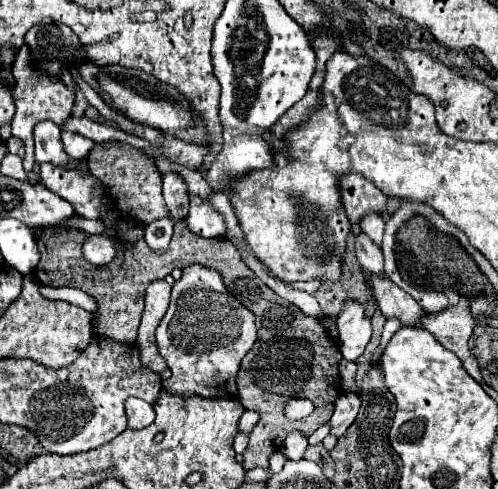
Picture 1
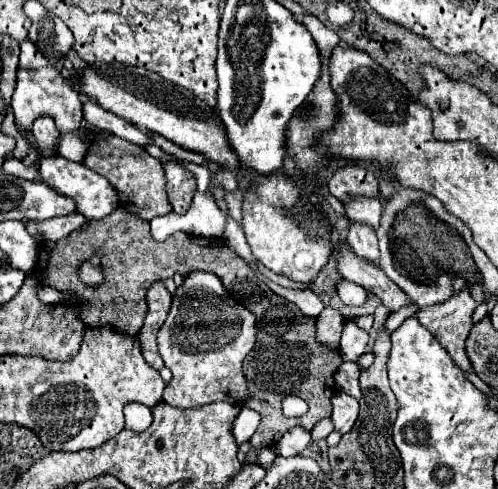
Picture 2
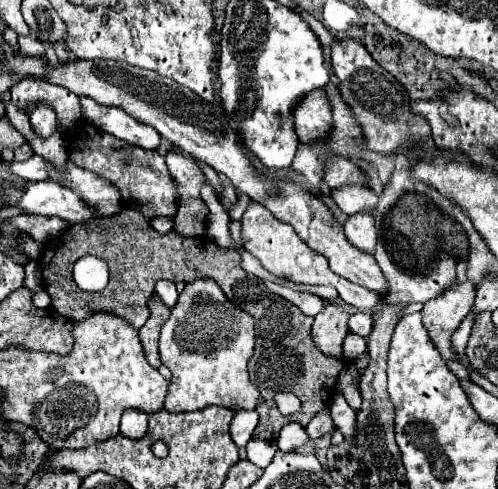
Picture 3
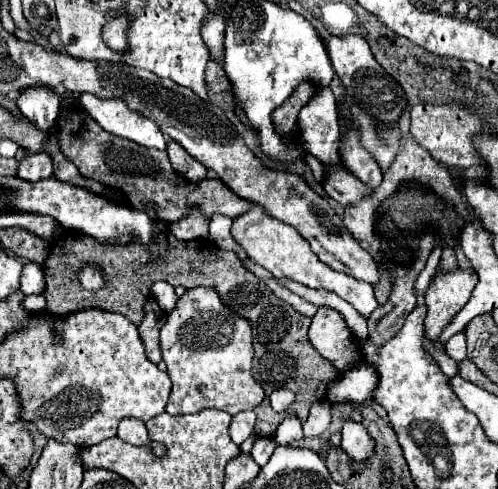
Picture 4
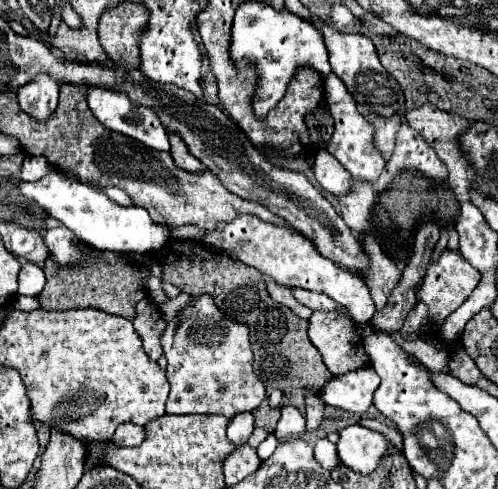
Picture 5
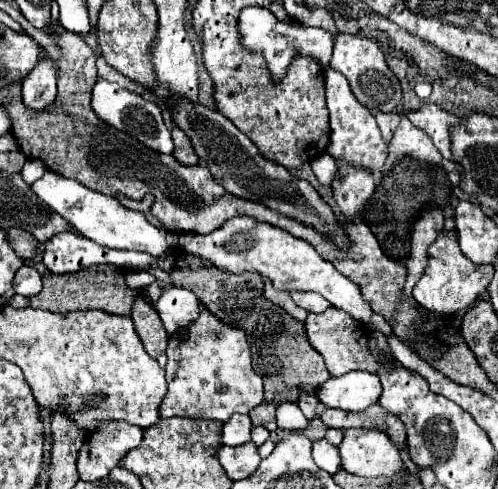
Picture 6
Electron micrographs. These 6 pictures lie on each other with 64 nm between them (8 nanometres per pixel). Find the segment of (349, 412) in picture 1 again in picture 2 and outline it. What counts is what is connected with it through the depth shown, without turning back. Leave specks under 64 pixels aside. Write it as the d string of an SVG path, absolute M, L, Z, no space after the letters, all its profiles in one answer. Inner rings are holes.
M338 392L332 398L332 422L340 434L352 430L358 416L358 402L344 392Z

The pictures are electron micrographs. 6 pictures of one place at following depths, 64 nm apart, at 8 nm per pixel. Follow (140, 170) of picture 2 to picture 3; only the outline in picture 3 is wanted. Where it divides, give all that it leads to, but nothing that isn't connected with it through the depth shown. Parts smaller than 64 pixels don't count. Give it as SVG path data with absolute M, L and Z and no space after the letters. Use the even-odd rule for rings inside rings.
M80 122L76 128L64 134L68 138L68 156L70 160L84 170L94 172L96 176L114 184L126 206L140 210L148 220L156 216L174 216L176 214L176 184L172 184L172 176L164 164L164 156L156 150L144 150L116 138L102 138L110 136L108 132L100 132L90 122Z

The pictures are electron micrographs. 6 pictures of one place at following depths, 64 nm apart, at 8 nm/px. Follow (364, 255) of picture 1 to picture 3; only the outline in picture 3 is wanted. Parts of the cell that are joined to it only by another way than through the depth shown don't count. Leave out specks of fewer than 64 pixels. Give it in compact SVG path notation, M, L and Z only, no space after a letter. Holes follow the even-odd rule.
M362 210L354 216L350 216L344 224L346 238L360 250L372 252L376 248L376 228L374 228L374 216L368 210Z

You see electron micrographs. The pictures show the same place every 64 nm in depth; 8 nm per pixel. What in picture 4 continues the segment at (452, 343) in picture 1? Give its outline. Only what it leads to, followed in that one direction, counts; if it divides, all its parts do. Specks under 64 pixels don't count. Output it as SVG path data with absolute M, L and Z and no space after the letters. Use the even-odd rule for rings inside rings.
M456 268L452 272L436 272L436 276L430 280L430 286L426 290L426 338L432 342L438 342L442 328L454 318L456 312L462 310L462 306L470 300L472 290L476 286L476 272L472 268Z

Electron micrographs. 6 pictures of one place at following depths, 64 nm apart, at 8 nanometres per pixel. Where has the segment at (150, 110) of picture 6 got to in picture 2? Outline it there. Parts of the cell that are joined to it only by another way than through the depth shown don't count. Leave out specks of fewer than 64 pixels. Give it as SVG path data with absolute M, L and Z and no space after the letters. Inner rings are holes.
M94 100L84 102L84 120L86 120L88 124L92 124L94 128L98 128L98 130L108 130L108 132L112 132L114 136L120 136L120 138L124 138L124 140L128 140L128 142L132 142L132 144L142 146L142 148L154 144L148 132L140 130L140 128L134 126L130 120L124 120L124 118L116 116L114 112L104 110L104 108L98 106Z

